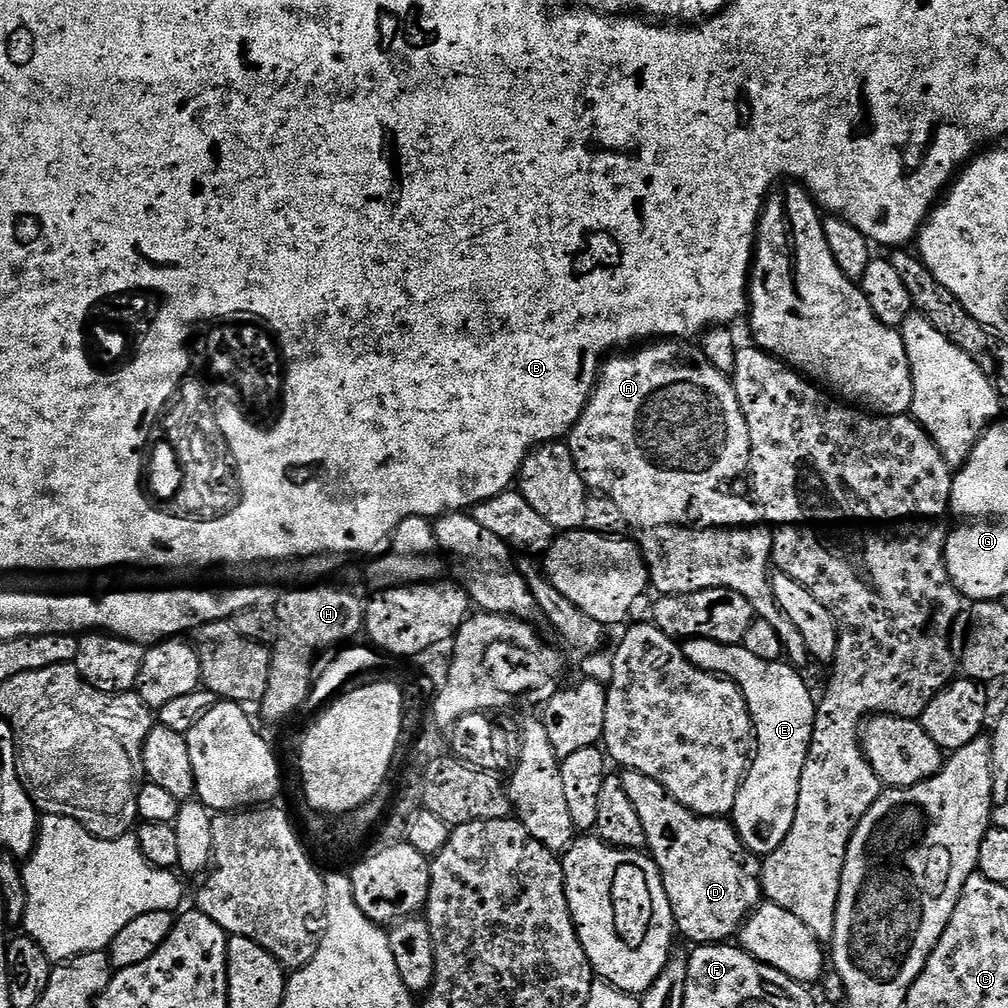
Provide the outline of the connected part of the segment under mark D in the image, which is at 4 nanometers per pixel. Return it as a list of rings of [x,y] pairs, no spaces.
[[[624,770],[619,777],[642,818],[647,851],[660,871],[677,933],[696,946],[731,941],[762,903],[761,861],[748,851],[727,819],[692,812],[646,774]]]

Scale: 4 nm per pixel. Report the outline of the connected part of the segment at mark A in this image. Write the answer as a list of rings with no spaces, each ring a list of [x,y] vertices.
[[[652,342],[641,347],[644,348],[641,352],[629,351],[627,354],[616,354],[603,361],[600,375],[596,377],[596,384],[592,387],[588,404],[582,410],[578,422],[566,437],[568,449],[574,458],[574,466],[578,466],[585,484],[593,493],[614,498],[614,502],[618,502],[622,514],[626,514],[626,522],[631,535],[634,537],[634,543],[640,549],[641,554],[644,555],[644,562],[648,565],[648,578],[651,587],[653,589],[657,588],[657,593],[660,596],[691,594],[691,592],[706,590],[707,588],[729,588],[734,590],[738,594],[742,594],[746,598],[746,602],[750,602],[753,613],[759,619],[770,622],[770,626],[774,626],[774,630],[778,630],[778,638],[784,647],[784,656],[787,663],[793,666],[809,663],[810,657],[806,650],[806,642],[802,642],[802,634],[798,634],[798,630],[794,630],[794,622],[784,618],[784,614],[772,593],[770,579],[772,528],[762,519],[759,507],[749,497],[748,501],[744,496],[735,496],[734,493],[728,492],[728,483],[731,480],[738,479],[743,472],[745,475],[749,471],[752,462],[750,430],[746,426],[746,418],[740,409],[736,392],[732,389],[731,379],[725,373],[718,371],[713,364],[709,364],[708,359],[699,347],[687,348],[684,344],[687,343]]]

